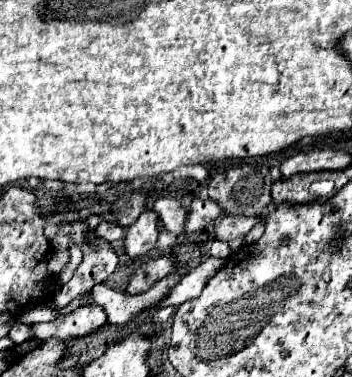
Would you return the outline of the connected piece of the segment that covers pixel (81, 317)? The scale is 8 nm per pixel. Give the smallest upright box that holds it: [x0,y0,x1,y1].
[31,306,107,342]

